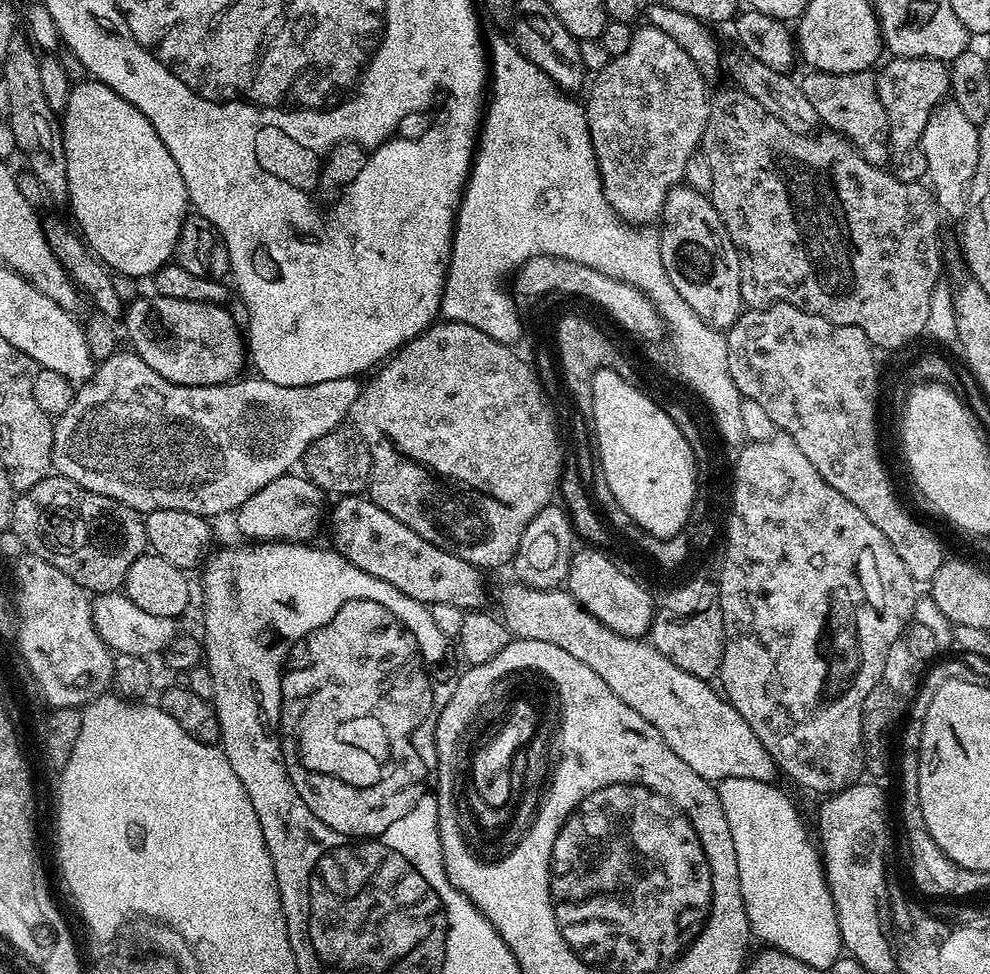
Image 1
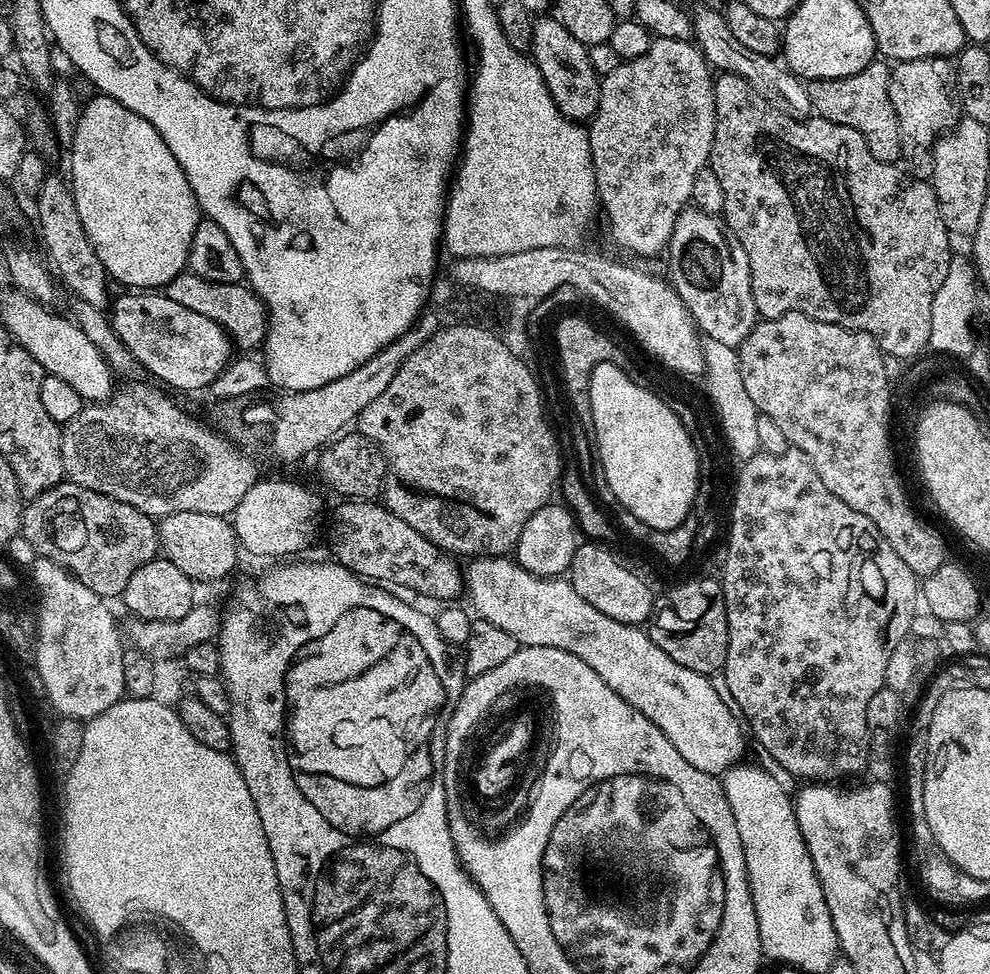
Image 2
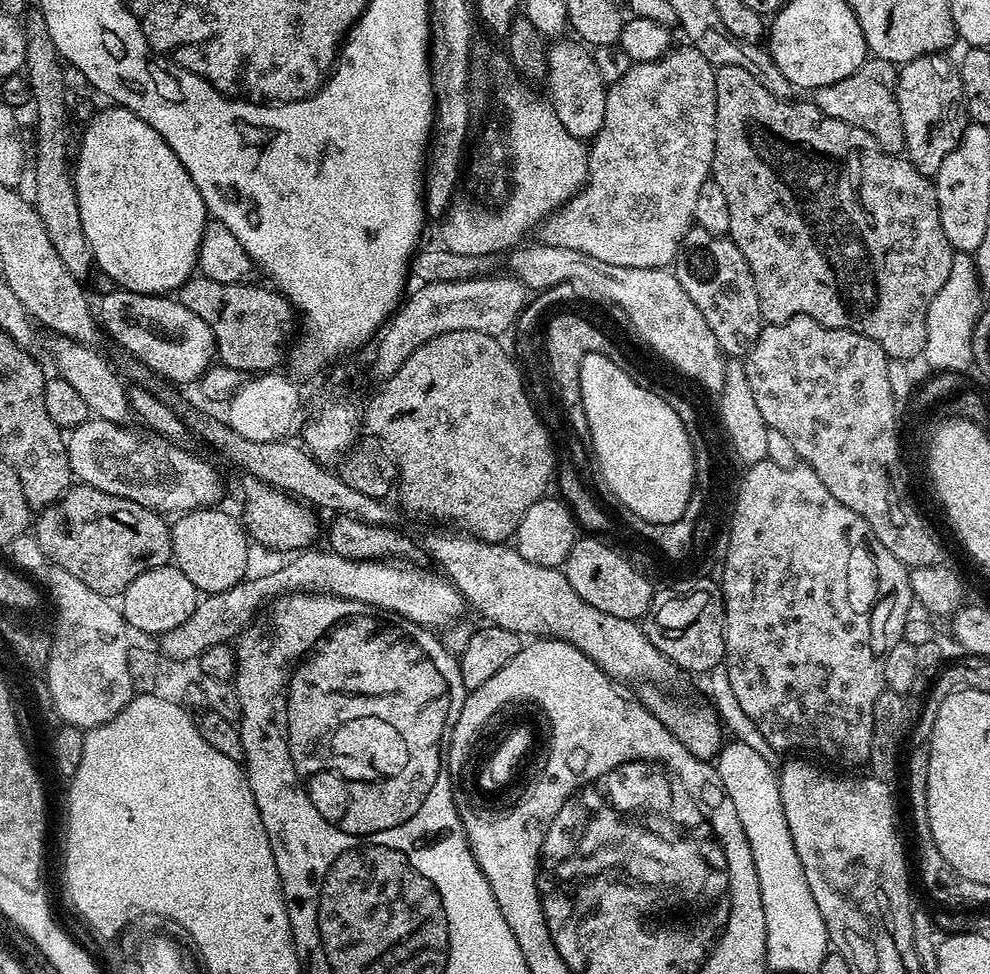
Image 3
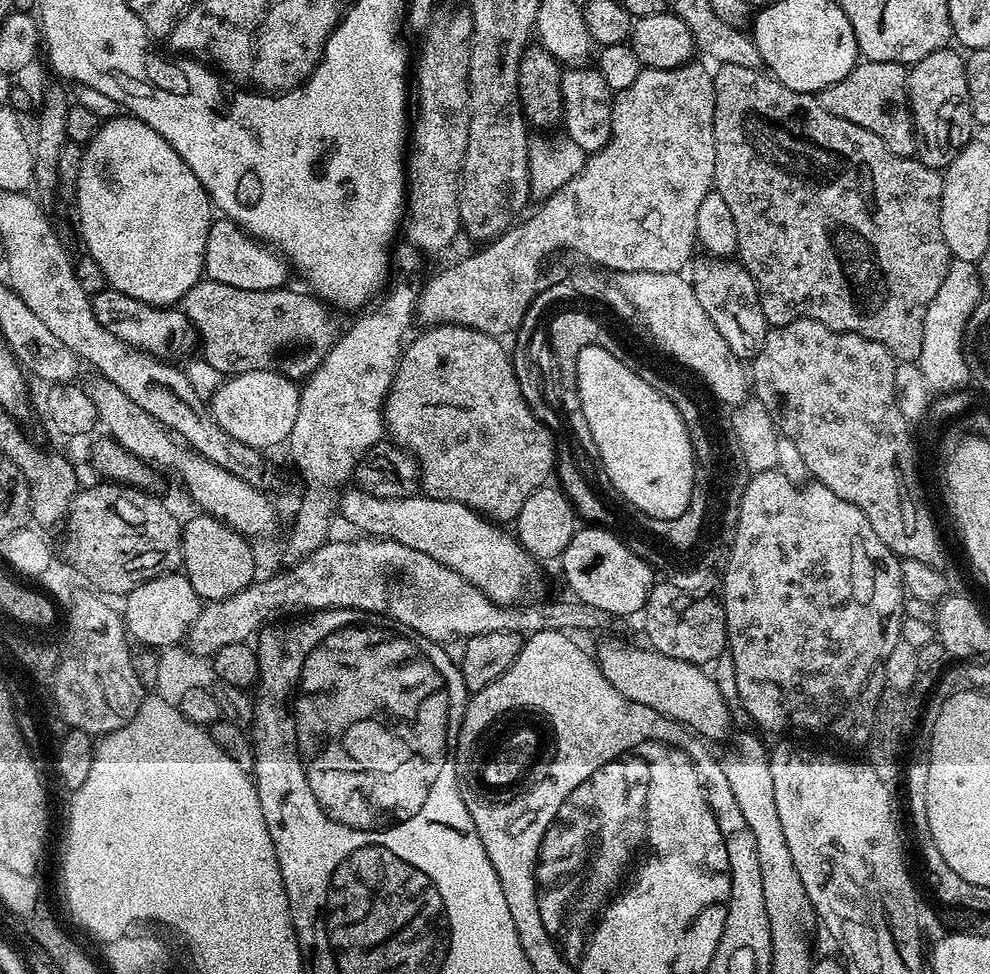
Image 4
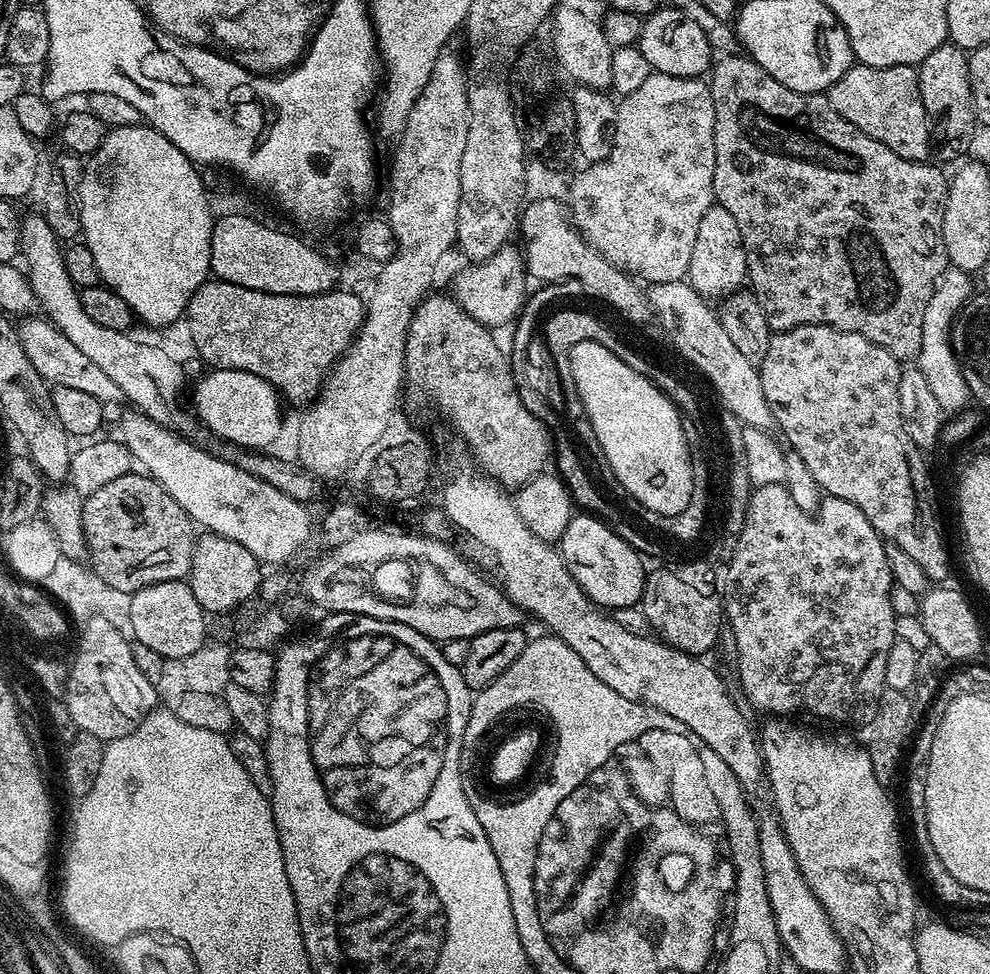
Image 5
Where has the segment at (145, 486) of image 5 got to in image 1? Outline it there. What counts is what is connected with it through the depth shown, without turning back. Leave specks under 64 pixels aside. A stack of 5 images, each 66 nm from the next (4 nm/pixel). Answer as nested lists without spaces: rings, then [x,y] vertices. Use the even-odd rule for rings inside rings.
[[[49,474],[42,482],[38,482],[38,486],[30,486],[30,490],[17,495],[10,528],[18,534],[31,555],[58,566],[62,574],[66,574],[73,582],[92,594],[123,589],[130,566],[134,566],[136,559],[145,555],[148,548],[141,513],[118,503],[114,498],[94,494],[64,476],[55,474]]]

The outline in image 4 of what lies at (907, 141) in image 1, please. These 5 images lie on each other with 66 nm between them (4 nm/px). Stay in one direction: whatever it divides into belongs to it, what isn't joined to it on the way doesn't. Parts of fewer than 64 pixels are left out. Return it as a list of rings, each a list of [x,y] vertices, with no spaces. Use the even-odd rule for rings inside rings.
[[[955,47],[940,48],[911,65],[908,74],[908,108],[912,111],[912,124],[916,127],[915,159],[923,162],[927,168],[947,168],[973,139],[974,129],[970,94],[966,90],[964,56]]]

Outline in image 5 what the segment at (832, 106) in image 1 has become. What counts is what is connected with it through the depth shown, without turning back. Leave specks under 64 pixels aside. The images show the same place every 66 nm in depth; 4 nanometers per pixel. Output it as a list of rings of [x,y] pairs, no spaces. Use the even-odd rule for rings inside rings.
[[[853,63],[838,82],[830,85],[826,95],[830,106],[834,106],[834,110],[850,122],[850,126],[858,126],[862,134],[870,134],[870,138],[882,142],[882,146],[890,146],[898,158],[929,159],[928,151],[934,145],[934,133],[926,108],[922,106],[920,78],[913,65],[875,68]]]

